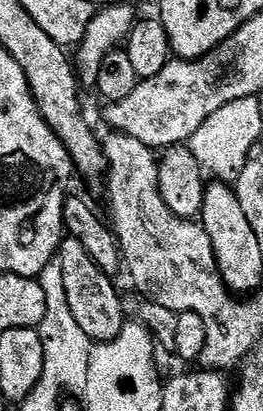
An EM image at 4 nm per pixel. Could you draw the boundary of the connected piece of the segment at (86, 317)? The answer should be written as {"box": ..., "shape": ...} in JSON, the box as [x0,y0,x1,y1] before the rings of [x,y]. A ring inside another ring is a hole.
{"box":[56,236,127,343],"shape":[[[68,236],[62,238],[61,249],[58,250],[56,259],[63,266],[68,307],[71,308],[76,323],[94,343],[115,340],[125,327],[127,315],[125,315],[125,306],[121,303],[116,288],[113,287],[114,279],[97,267],[95,260],[91,260],[87,248],[83,248],[83,244],[79,244],[79,240],[74,238]]]}

